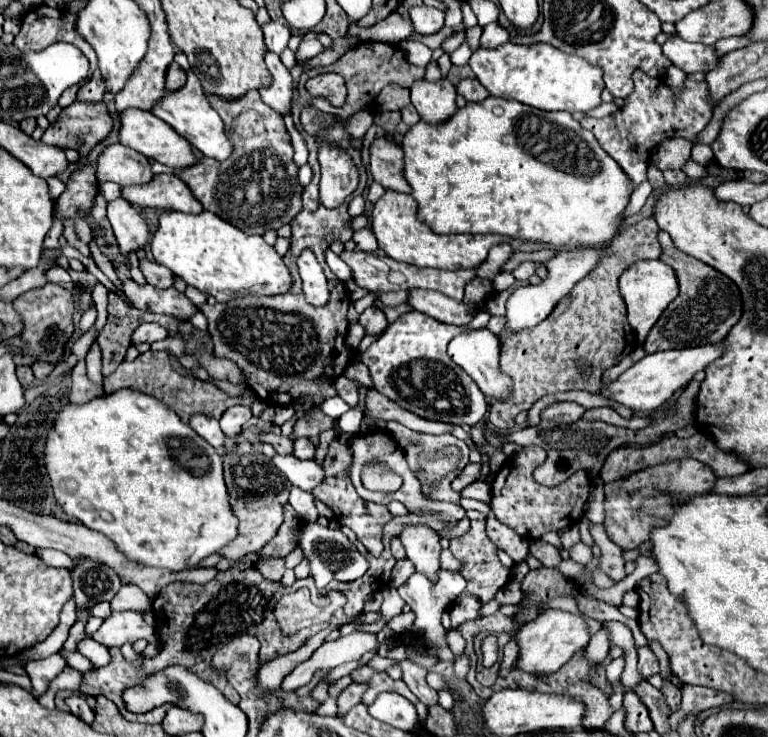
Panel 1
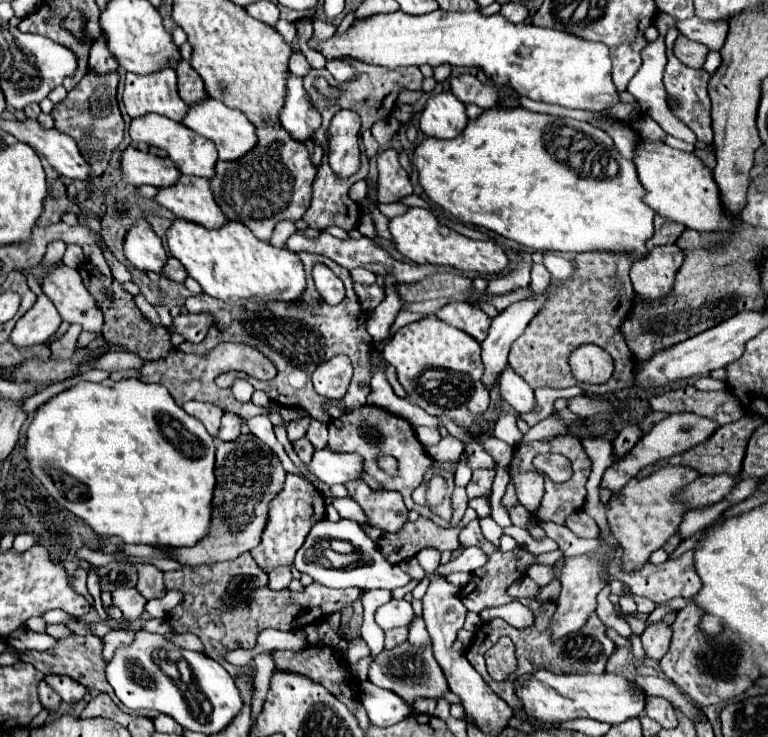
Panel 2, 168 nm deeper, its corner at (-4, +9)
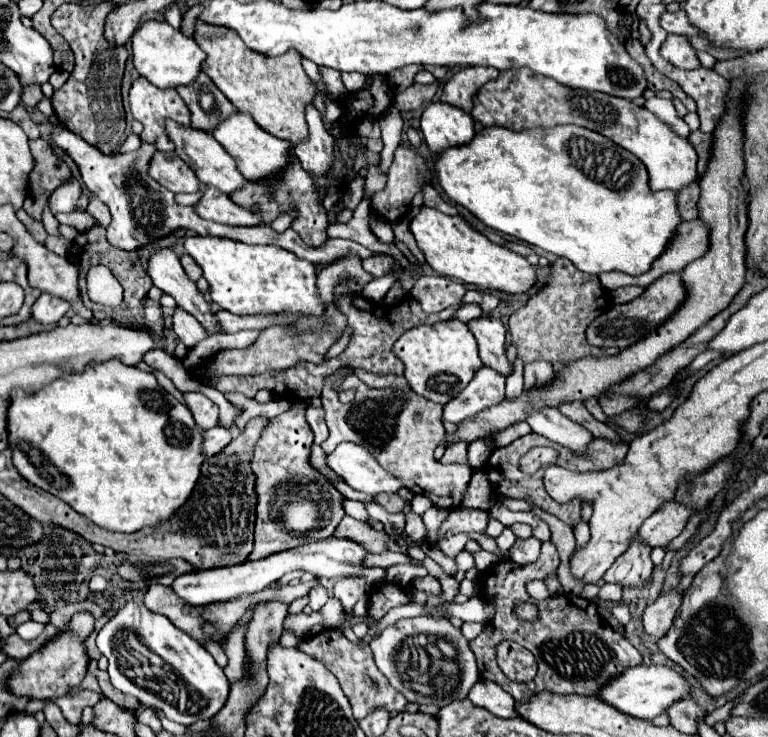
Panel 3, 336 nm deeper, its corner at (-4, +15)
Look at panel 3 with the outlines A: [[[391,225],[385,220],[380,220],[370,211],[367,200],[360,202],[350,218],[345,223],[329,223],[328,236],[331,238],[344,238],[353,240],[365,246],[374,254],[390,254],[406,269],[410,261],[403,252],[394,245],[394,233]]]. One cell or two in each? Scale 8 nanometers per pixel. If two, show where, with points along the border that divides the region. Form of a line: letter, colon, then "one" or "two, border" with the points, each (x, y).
A: two, border (371, 212), (369, 214), (369, 226), (372, 233), (380, 241), (393, 244)

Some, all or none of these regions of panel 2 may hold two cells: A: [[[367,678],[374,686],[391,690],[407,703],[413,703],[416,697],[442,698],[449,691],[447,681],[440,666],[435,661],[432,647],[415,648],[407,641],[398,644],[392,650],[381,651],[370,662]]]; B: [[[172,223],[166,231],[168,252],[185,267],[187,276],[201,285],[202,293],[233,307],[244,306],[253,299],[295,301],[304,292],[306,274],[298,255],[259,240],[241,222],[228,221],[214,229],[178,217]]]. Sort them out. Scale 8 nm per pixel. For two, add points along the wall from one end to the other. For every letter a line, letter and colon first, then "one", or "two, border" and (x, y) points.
A: one
B: one

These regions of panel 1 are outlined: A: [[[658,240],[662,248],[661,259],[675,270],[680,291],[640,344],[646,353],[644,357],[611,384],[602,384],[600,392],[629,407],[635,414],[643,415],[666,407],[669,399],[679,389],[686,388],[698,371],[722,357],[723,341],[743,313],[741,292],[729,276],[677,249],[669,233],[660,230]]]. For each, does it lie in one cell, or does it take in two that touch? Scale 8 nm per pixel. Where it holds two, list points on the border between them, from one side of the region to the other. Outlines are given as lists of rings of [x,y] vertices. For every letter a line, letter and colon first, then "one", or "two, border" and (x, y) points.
A: two, border (722, 341), (660, 350), (646, 354)

